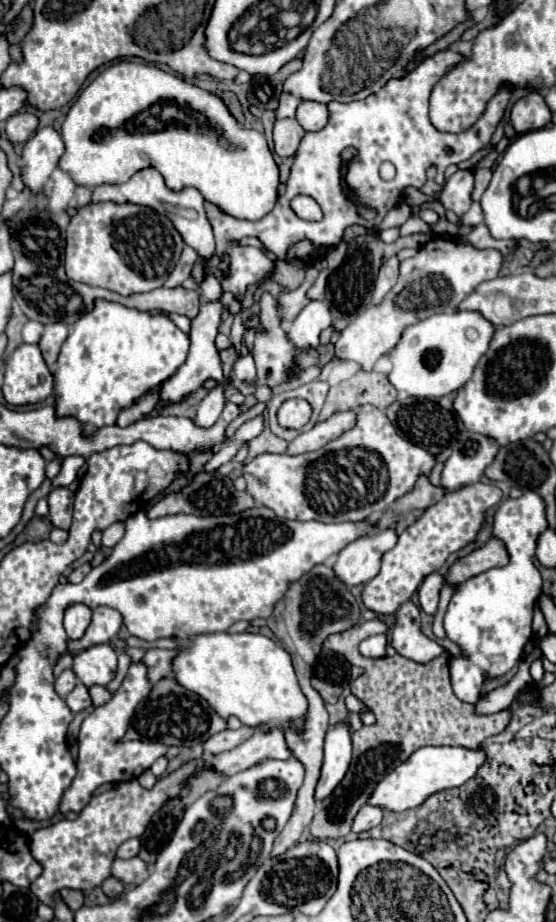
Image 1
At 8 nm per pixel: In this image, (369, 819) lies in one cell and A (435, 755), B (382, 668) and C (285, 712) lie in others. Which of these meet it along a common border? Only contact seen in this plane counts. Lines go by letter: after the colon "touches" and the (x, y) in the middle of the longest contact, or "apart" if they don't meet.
A: touches (375, 805)
B: touches (354, 818)
C: apart

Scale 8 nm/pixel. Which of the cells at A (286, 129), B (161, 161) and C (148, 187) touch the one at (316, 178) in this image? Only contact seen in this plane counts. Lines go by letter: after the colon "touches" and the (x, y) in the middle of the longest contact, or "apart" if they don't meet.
A: touches (300, 144)
B: touches (237, 217)
C: touches (212, 233)

